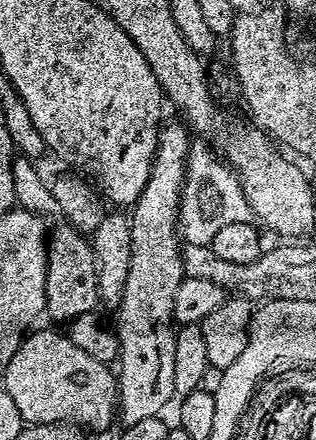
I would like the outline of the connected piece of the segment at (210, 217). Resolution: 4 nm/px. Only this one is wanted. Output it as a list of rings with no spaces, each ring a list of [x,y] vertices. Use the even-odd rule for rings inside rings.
[[[194,139],[188,145],[177,217],[177,226],[184,243],[209,246],[222,227],[234,222],[252,224],[254,220],[252,208],[234,172],[212,151],[210,145],[201,139]]]

